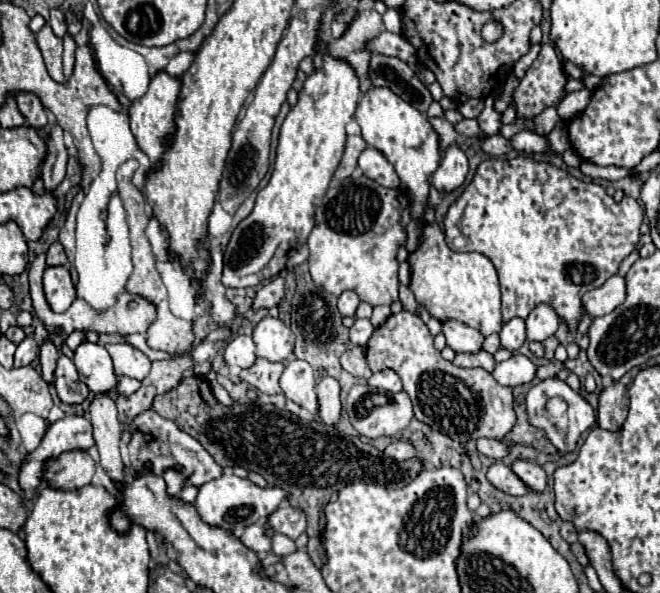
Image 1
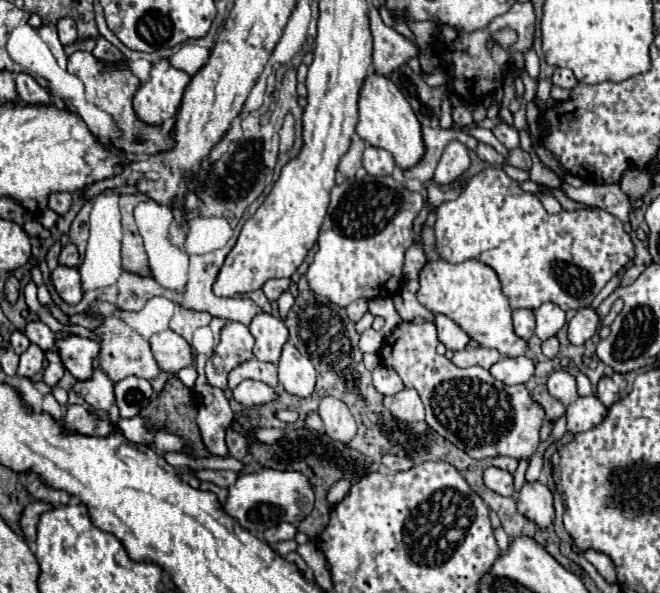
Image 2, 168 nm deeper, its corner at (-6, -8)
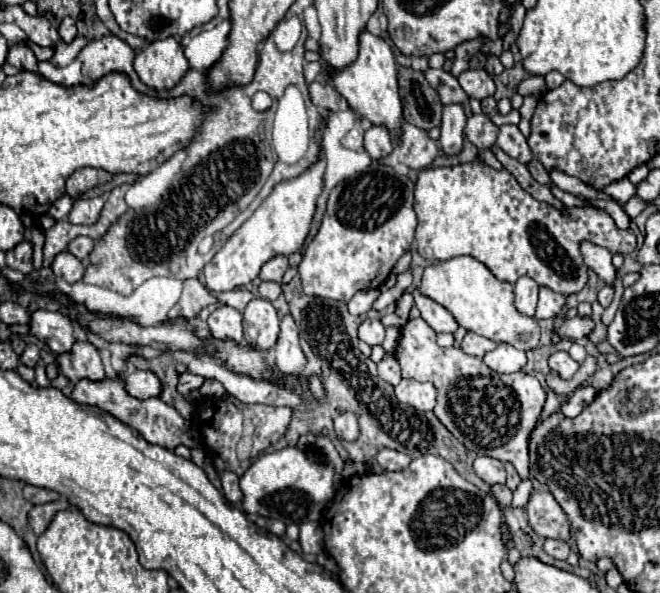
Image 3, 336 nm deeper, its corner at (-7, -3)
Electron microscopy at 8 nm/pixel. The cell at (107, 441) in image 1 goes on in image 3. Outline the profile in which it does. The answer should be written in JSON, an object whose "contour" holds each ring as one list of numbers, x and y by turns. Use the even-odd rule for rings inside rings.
{"contour":[[76,341,74,347,66,355,58,355,56,361,58,361,62,373,72,383,76,383,84,377,92,379,92,381,100,381,106,377,100,355,90,341]]}

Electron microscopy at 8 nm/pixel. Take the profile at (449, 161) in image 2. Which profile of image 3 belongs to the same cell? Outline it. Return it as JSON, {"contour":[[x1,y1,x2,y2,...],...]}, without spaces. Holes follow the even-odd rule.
{"contour":[[450,103,444,105,444,115,442,115,442,149,446,155,456,155,462,149,462,135,464,135,464,125,466,125,466,115,460,103]]}

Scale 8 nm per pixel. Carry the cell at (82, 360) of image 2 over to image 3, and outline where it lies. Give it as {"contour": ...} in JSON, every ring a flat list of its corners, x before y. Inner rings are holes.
{"contour":[[38,309,30,315,30,333,44,341,56,355,66,353,74,345,74,325,60,311]]}

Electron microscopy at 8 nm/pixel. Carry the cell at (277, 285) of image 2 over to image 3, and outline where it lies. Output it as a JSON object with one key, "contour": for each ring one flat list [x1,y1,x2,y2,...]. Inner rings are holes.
{"contour":[[276,255,274,259,270,259,270,261,266,261,262,265,260,279,262,281,276,281,276,283,280,283,282,275,286,273,286,269,288,269,288,259,284,255]]}

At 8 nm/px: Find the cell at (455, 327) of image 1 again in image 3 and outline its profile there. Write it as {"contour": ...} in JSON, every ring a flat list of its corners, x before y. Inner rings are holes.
{"contour":[[414,291,414,303,422,315,422,319,436,331,436,333,454,333,458,329,456,319,436,301,422,295,420,291]]}

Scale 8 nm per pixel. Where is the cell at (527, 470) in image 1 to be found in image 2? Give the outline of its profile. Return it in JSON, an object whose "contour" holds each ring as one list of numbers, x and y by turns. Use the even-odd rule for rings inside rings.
{"contour":[[525,482,519,490,519,512,533,520,539,528,549,528,555,518,553,494,541,482]]}

